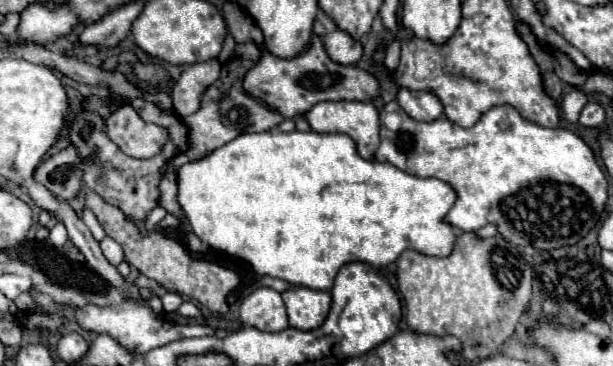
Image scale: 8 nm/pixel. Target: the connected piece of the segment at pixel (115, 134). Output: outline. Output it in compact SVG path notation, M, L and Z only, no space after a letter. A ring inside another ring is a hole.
M121 105L105 119L107 137L129 157L151 159L169 141L169 131L155 123L145 123L131 105Z

